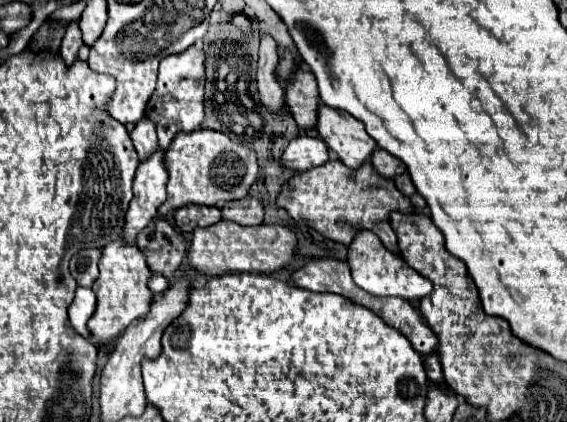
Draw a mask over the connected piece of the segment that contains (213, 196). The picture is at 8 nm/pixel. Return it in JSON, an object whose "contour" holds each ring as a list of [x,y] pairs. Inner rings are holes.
{"contour":[[[193,130],[187,134],[177,134],[165,152],[165,168],[169,172],[167,200],[159,206],[159,214],[165,216],[185,204],[205,204],[223,206],[229,200],[247,196],[251,184],[257,178],[257,158],[255,152],[229,140],[217,130]]]}

